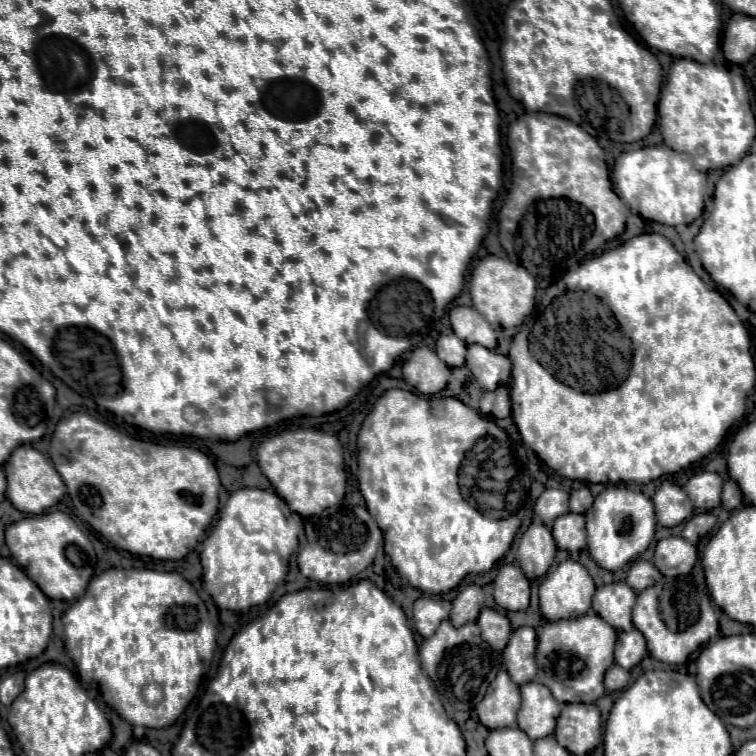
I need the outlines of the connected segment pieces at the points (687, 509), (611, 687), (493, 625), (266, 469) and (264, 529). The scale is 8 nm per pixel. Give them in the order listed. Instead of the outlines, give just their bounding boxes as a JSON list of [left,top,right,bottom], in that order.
[[652,481,694,527],[604,665,630,691],[478,609,512,651],[256,428,346,517],[202,489,298,611]]

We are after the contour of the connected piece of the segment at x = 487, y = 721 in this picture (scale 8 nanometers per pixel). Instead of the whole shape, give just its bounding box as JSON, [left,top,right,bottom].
[476,669,520,731]

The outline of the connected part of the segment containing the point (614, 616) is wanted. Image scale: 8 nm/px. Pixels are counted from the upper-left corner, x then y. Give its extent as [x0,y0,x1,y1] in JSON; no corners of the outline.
[592,583,636,631]

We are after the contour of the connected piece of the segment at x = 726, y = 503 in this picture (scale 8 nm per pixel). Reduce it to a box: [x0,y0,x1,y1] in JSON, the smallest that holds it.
[722,479,742,511]

